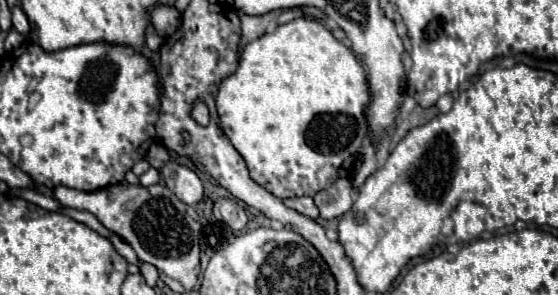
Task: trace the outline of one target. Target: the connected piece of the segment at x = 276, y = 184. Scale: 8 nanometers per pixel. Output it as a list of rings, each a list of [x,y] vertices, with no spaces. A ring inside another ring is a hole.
[[[295,19],[291,23],[279,25],[273,33],[263,35],[255,41],[251,41],[241,55],[239,61],[239,69],[227,77],[217,93],[217,113],[221,119],[221,129],[225,131],[225,135],[229,137],[229,141],[233,143],[233,147],[241,153],[241,157],[247,163],[247,169],[251,173],[251,179],[255,183],[259,183],[261,187],[265,187],[269,193],[273,193],[279,199],[287,199],[287,197],[301,197],[301,195],[309,195],[313,197],[315,193],[319,193],[321,189],[329,187],[335,179],[339,177],[349,177],[351,175],[351,167],[359,155],[361,143],[367,135],[367,121],[365,121],[365,107],[369,103],[369,85],[367,85],[367,73],[365,67],[361,63],[357,63],[353,51],[349,47],[345,47],[343,43],[339,43],[321,23],[313,21],[313,19]]]

